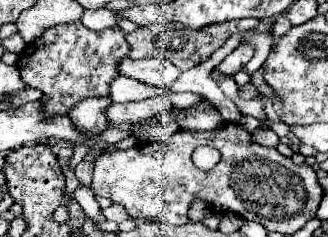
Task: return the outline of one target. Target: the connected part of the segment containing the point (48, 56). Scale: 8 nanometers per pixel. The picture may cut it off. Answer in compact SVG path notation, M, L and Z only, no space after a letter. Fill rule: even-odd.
M77 22L73 26L51 26L31 46L29 44L25 46L25 50L19 54L17 68L21 70L21 80L27 86L39 88L43 92L41 102L43 102L43 116L47 120L69 114L71 108L85 98L109 96L109 86L117 78L117 62L121 58L125 58L129 52L129 44L127 44L125 36L127 34L121 28L107 28L101 32L93 32L93 30L85 28L81 22Z

